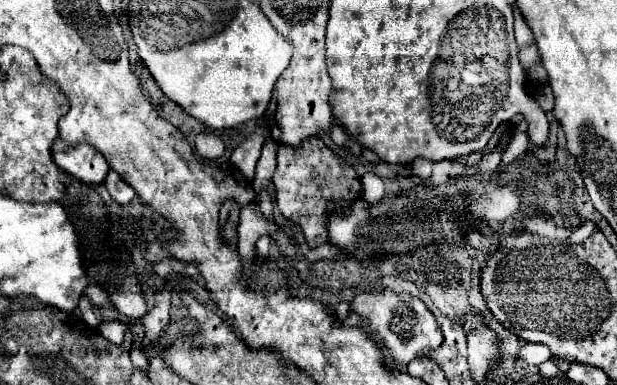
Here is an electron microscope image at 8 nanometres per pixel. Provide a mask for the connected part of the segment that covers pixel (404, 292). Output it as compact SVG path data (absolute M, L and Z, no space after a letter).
M384 271L384 287L386 288L381 287L381 290L358 293L352 299L350 309L352 309L352 313L356 313L362 319L370 321L372 331L378 335L378 339L382 341L382 345L392 355L394 367L396 369L404 369L416 355L426 355L432 349L440 347L440 343L442 343L442 331L440 331L440 327L438 327L432 311L422 303L422 299L426 297L426 293L416 287L416 273L408 271L406 275L394 275L392 271L390 273Z

